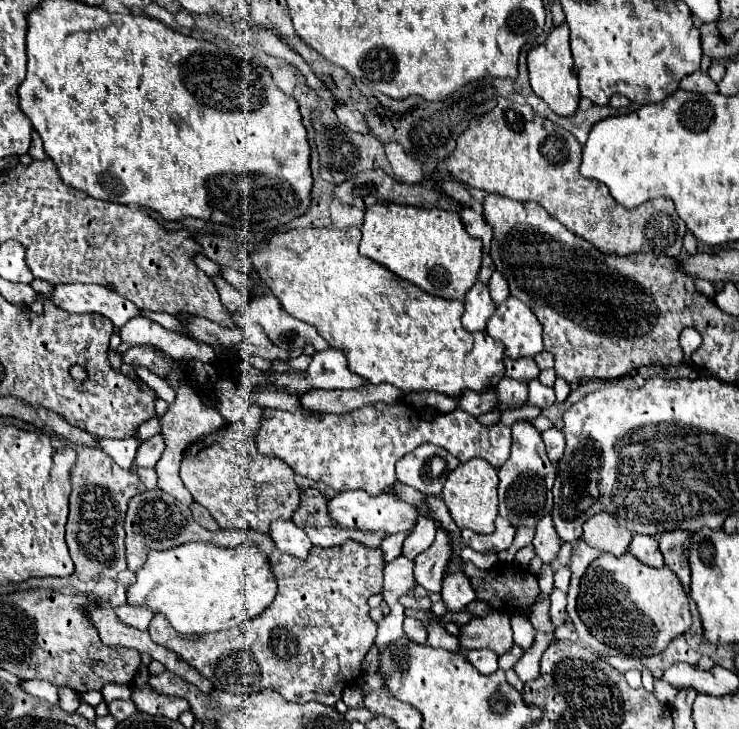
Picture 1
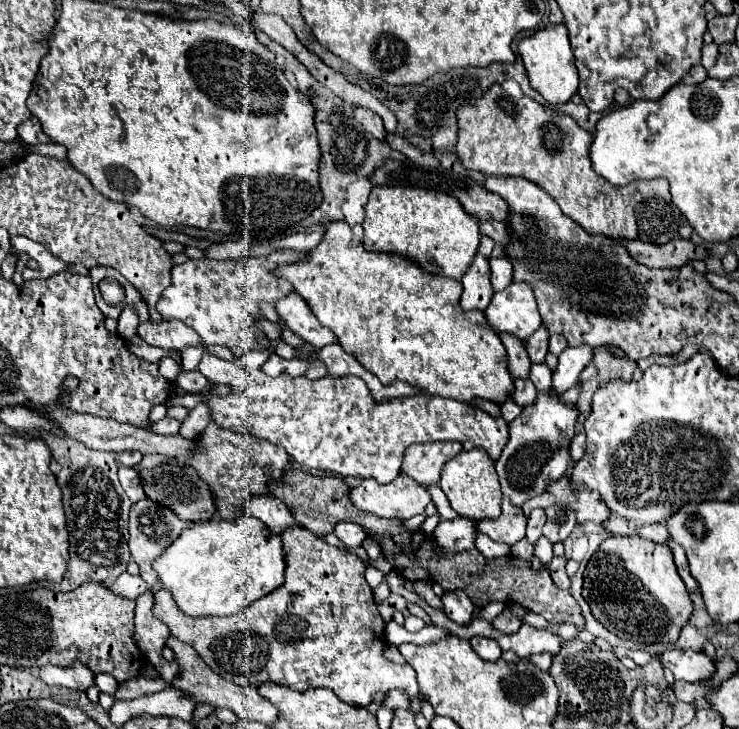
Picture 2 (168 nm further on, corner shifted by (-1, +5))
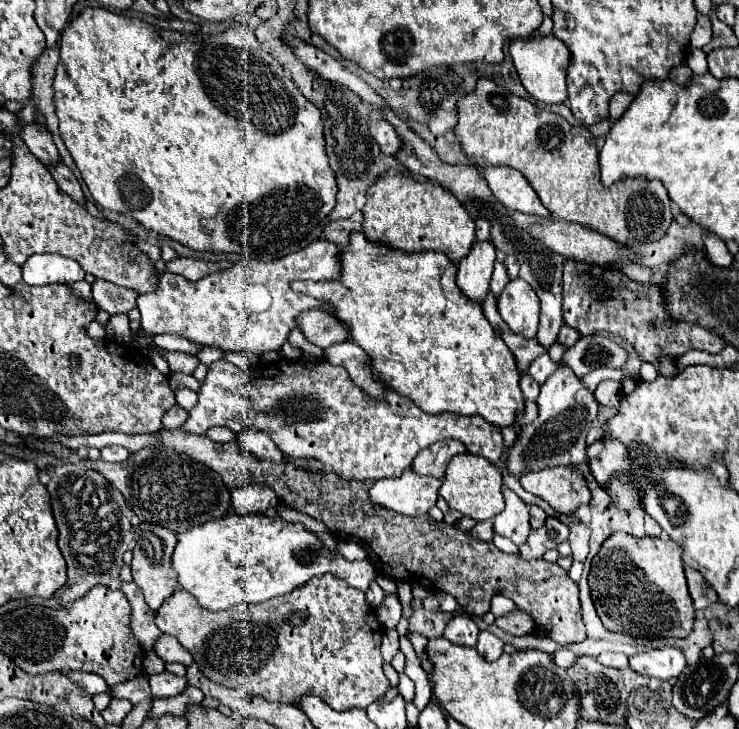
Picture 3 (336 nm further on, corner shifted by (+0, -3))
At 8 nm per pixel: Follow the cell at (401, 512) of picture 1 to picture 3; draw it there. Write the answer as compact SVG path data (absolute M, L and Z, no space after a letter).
M406 470L400 478L386 478L374 482L368 490L374 506L394 510L404 516L424 516L438 498L440 480L428 476L416 476L416 472Z

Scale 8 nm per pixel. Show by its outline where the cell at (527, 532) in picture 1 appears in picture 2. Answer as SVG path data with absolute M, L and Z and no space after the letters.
M569 474L549 484L543 494L539 494L537 498L531 498L521 508L525 510L525 514L529 514L533 508L548 508L557 504L573 510L579 524L587 520L603 524L609 518L609 508L605 506L601 496L595 490L589 490L587 486L573 484Z

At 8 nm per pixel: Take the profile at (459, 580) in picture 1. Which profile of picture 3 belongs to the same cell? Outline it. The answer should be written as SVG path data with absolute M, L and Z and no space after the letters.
M468 614L452 616L452 620L448 622L448 626L444 630L444 638L448 638L454 644L462 644L462 646L476 646L478 634L480 634L480 630Z

